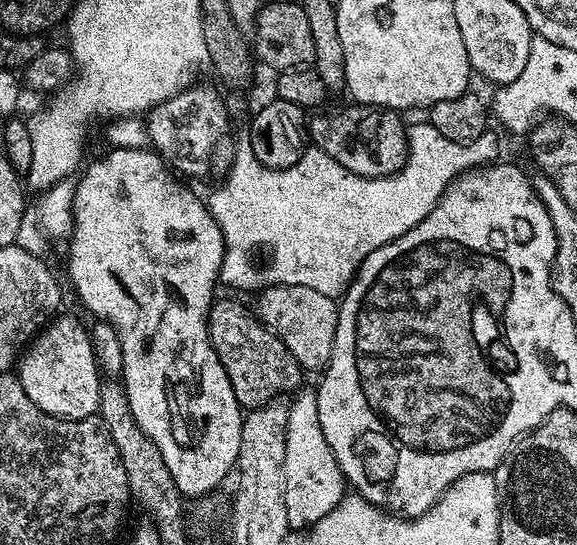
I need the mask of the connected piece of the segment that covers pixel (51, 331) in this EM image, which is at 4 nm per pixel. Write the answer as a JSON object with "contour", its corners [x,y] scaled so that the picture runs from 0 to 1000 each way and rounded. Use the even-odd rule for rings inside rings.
{"contour":[[[92,582],[47,629],[31,664],[31,692],[38,712],[45,712],[45,727],[73,756],[102,767],[158,767],[173,750],[177,706],[177,681],[166,668],[159,620],[135,585],[104,582]]]}

